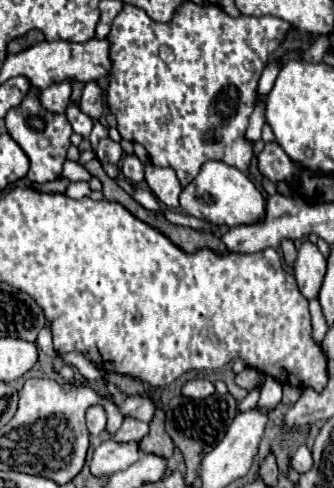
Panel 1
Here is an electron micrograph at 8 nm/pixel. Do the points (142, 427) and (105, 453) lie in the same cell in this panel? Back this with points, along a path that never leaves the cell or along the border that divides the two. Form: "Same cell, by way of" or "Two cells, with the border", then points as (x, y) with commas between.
Two cells, with the border (112, 437), (115, 443), (120, 443), (121, 445), (127, 443), (139, 443)

